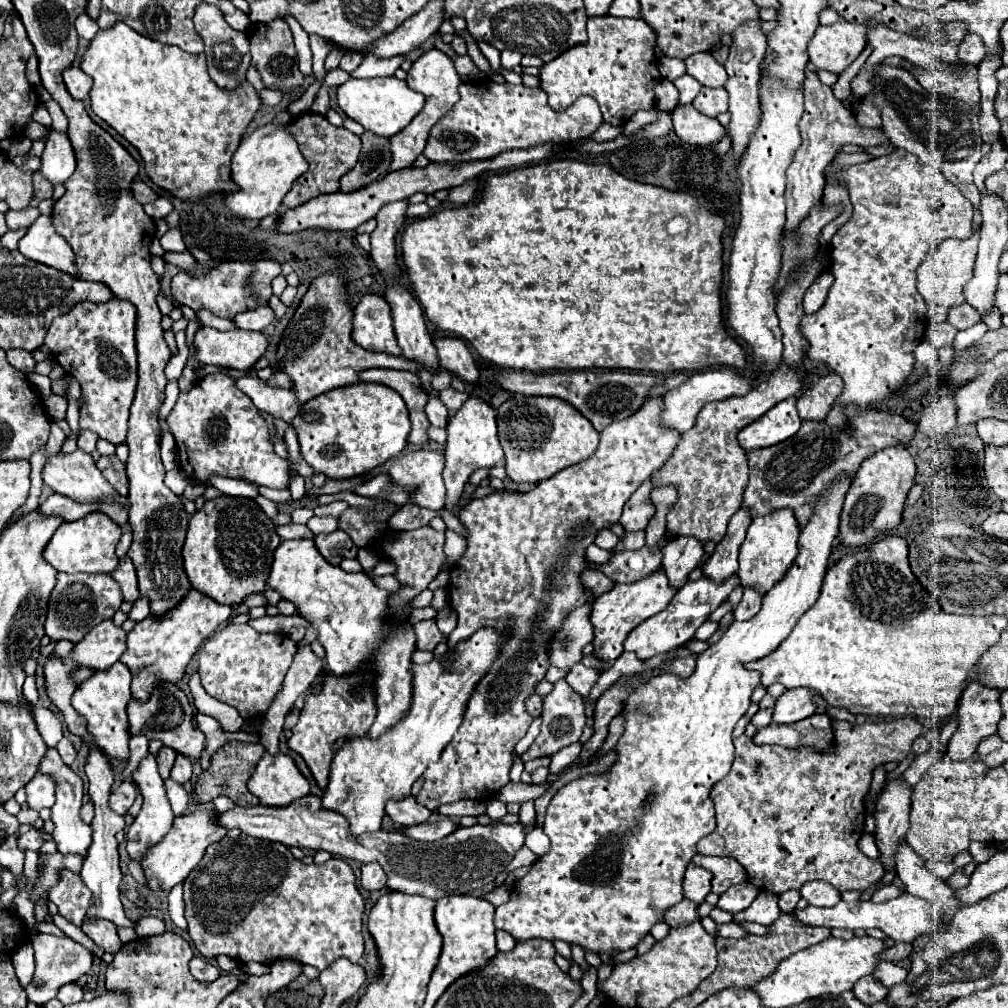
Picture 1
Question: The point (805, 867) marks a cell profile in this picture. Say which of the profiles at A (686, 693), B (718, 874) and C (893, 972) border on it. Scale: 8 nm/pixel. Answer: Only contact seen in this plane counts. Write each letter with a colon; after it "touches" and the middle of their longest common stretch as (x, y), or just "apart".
A: touches (713, 800)
B: touches (727, 856)
C: apart

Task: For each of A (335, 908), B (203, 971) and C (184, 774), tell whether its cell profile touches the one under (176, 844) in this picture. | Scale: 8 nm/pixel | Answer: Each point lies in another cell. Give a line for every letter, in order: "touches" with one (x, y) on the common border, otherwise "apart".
A: touches (203, 855)
B: apart
C: apart

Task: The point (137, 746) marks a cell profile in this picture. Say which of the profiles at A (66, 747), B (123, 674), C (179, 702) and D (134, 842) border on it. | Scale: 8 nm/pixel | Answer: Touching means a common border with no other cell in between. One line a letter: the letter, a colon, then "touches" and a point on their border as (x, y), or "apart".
A: apart
B: touches (128, 748)
C: touches (141, 733)
D: touches (136, 767)

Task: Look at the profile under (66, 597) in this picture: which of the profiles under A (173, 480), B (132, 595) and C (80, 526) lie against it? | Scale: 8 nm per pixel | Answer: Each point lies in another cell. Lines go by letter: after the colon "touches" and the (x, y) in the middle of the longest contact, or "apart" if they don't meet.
A: apart
B: touches (119, 586)
C: touches (83, 572)

